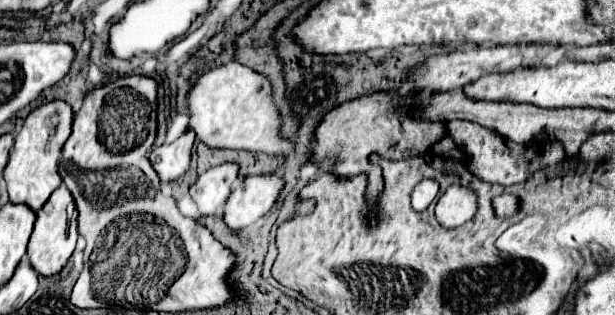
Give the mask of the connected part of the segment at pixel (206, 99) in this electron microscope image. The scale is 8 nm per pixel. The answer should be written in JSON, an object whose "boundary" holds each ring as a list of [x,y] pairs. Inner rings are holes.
{"boundary":[[[229,62],[205,72],[189,92],[189,128],[211,148],[231,148],[245,152],[263,152],[267,156],[289,158],[297,144],[281,136],[281,110],[273,102],[271,80],[239,62]]]}

